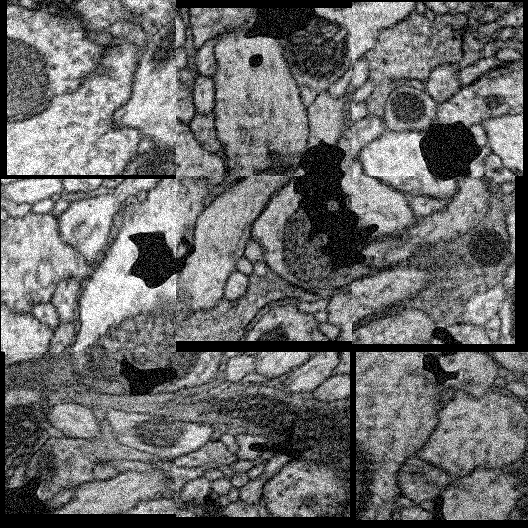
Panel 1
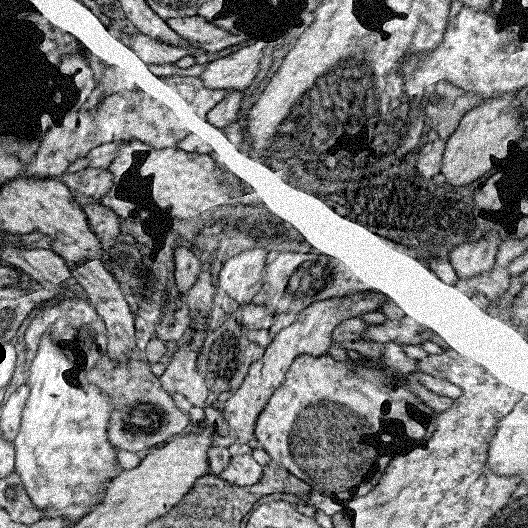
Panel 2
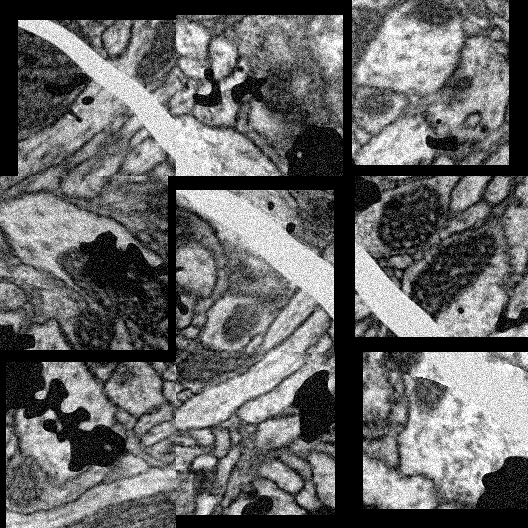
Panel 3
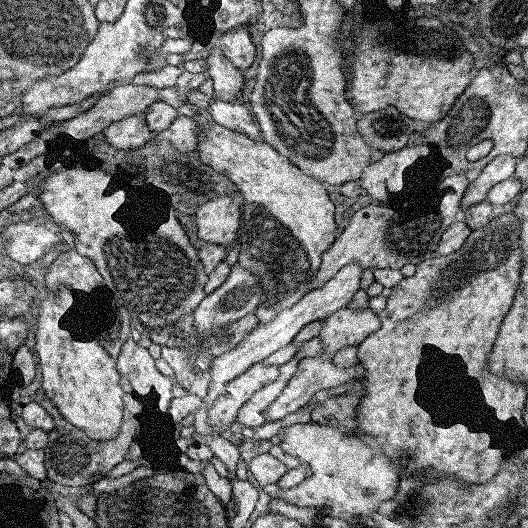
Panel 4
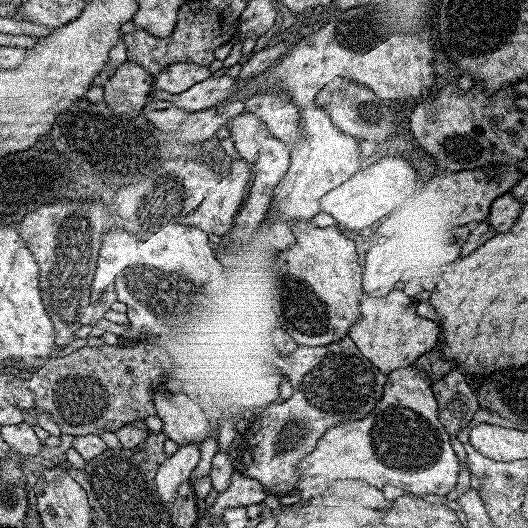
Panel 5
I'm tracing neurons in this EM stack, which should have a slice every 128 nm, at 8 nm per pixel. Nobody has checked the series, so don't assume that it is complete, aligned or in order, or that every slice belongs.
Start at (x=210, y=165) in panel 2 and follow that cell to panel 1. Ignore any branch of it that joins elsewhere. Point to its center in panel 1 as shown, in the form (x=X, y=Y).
(x=13, y=346)

